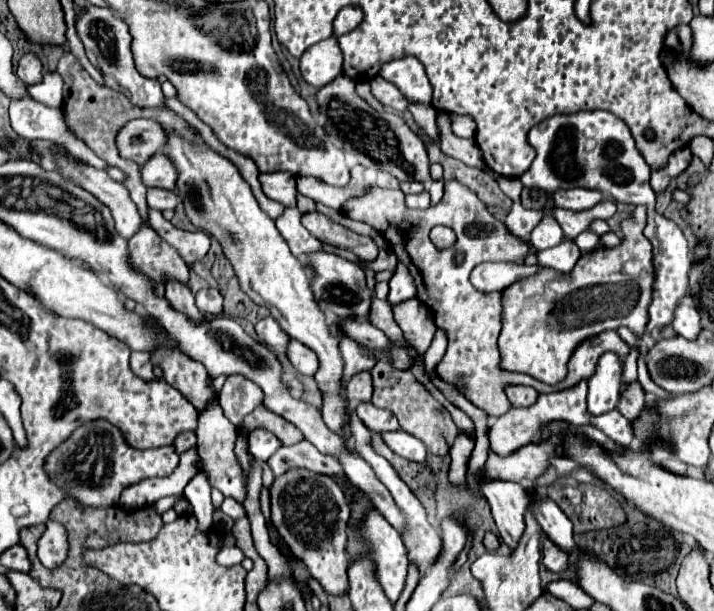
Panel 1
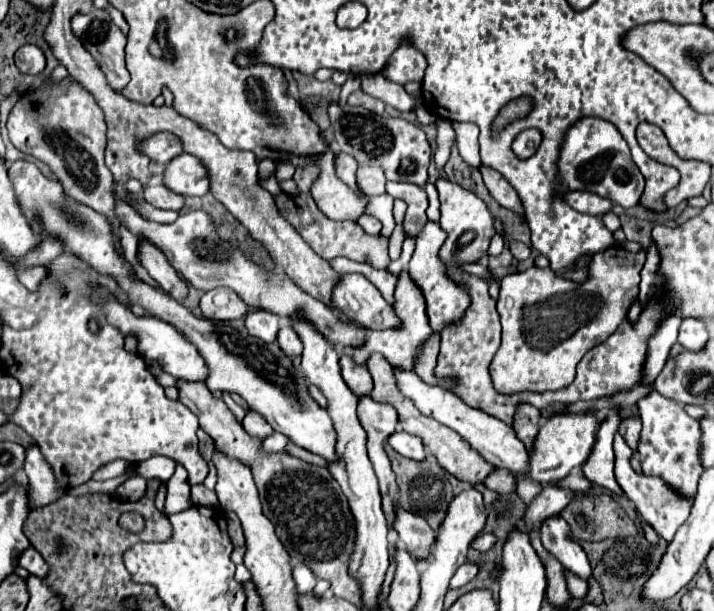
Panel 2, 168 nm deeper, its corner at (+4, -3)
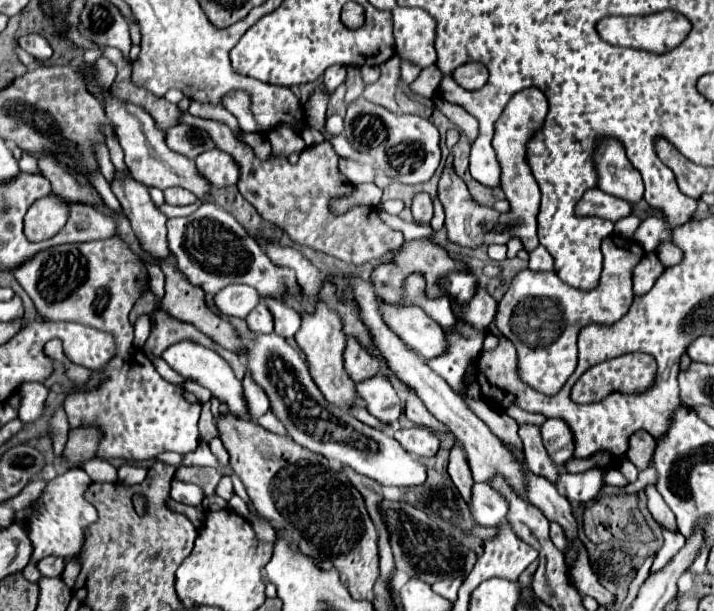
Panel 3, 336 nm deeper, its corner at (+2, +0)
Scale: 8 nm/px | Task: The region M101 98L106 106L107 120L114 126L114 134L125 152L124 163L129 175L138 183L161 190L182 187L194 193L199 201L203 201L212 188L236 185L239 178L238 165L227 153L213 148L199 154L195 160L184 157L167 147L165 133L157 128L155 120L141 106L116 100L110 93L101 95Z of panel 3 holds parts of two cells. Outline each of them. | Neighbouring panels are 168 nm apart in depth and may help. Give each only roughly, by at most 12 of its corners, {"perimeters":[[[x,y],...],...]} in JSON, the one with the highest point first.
{"perimeters":[[[101,95],[135,181],[182,187],[212,188],[194,160],[167,147],[145,109]],[[208,149],[195,157],[196,174],[211,188],[236,185],[238,165]]]}

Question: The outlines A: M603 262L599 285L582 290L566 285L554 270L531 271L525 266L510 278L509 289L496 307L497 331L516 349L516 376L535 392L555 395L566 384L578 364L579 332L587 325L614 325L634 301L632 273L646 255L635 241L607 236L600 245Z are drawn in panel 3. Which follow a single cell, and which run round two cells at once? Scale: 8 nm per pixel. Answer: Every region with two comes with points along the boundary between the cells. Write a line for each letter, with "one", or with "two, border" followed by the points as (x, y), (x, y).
A: one

